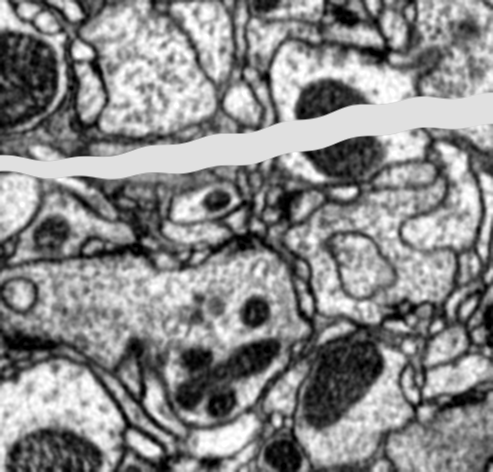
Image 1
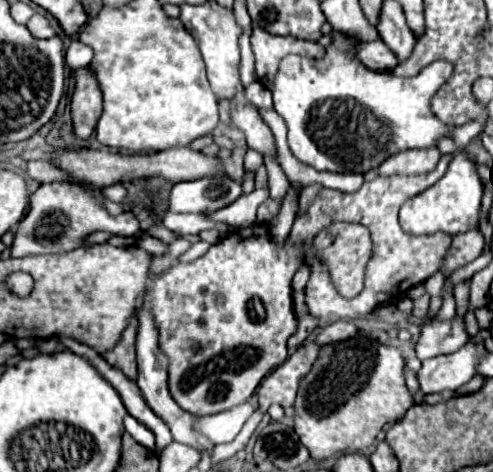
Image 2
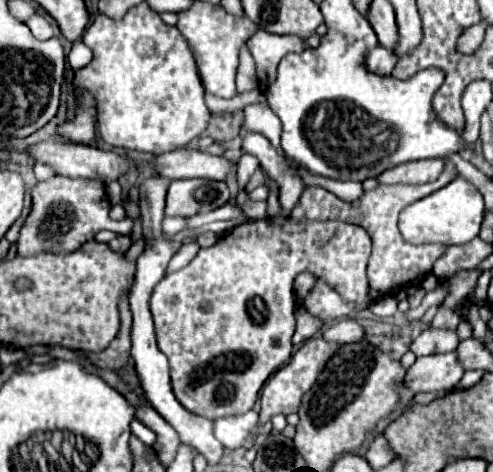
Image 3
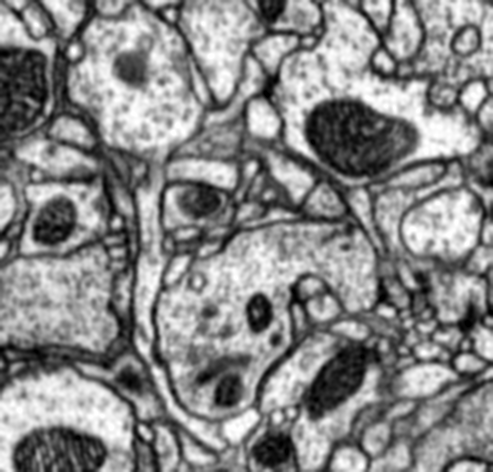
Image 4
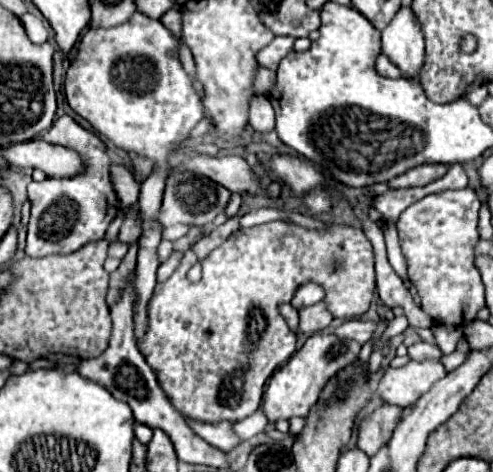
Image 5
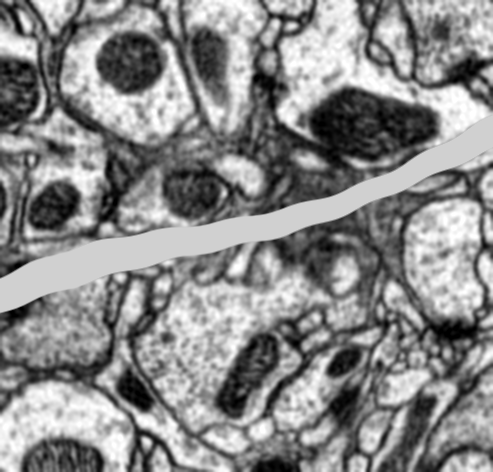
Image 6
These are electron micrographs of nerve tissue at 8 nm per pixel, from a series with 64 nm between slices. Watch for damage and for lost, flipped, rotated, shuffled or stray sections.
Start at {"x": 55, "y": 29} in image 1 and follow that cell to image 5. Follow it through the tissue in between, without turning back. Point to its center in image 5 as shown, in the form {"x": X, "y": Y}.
{"x": 35, "y": 28}

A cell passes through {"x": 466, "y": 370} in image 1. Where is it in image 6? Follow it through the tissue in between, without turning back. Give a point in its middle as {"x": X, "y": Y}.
{"x": 396, "y": 389}

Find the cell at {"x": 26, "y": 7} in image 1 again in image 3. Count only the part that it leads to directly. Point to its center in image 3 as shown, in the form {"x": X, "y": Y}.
{"x": 21, "y": 10}

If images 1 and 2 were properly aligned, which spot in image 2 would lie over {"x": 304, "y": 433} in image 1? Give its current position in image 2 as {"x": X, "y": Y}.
{"x": 304, "y": 420}

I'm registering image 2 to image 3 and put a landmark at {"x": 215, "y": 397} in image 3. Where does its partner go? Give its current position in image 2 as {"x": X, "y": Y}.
{"x": 212, "y": 396}

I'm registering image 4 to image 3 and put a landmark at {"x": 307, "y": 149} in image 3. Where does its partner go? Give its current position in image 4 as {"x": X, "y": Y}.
{"x": 312, "y": 151}

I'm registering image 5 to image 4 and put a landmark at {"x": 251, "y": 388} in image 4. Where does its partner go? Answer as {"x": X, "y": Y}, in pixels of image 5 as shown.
{"x": 252, "y": 392}

